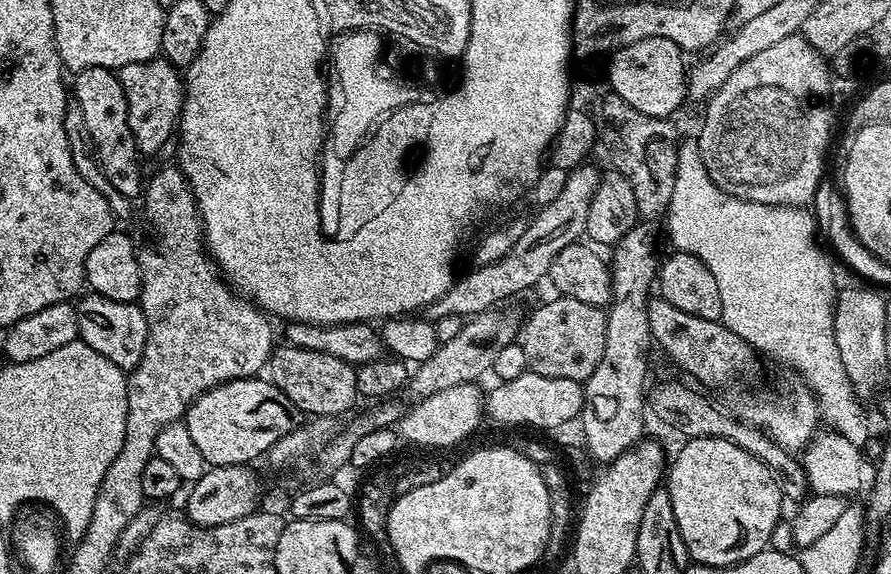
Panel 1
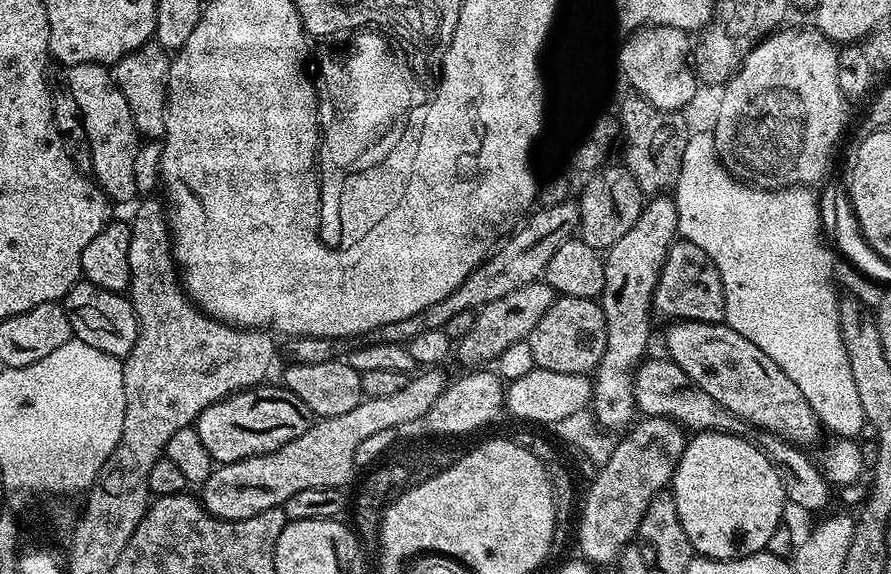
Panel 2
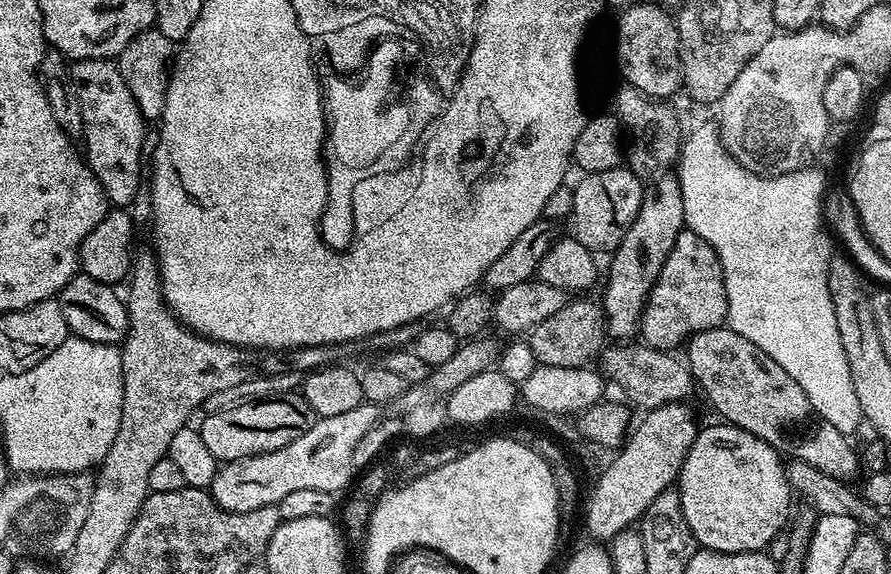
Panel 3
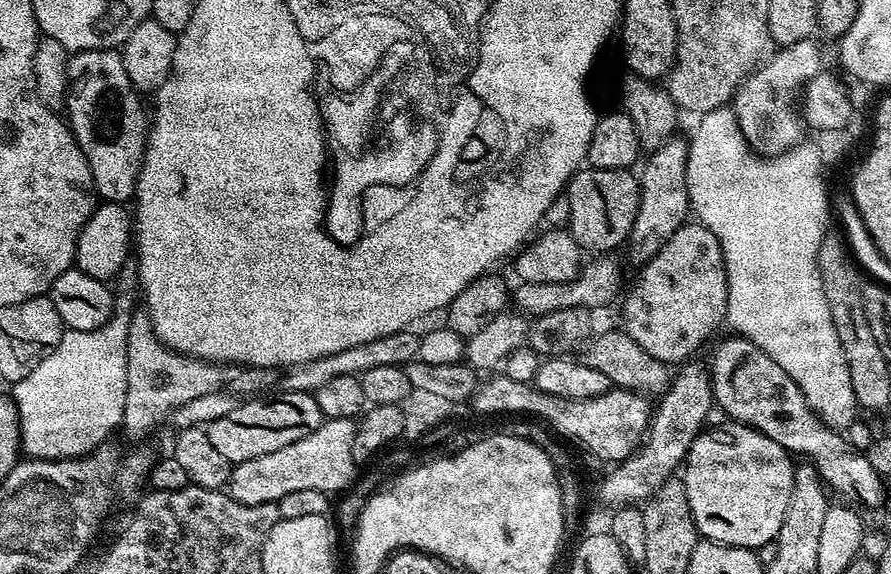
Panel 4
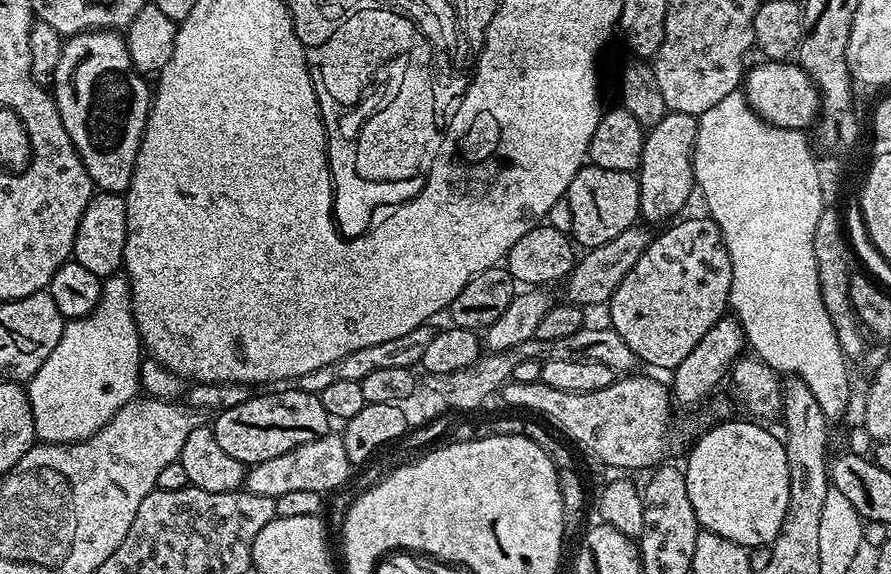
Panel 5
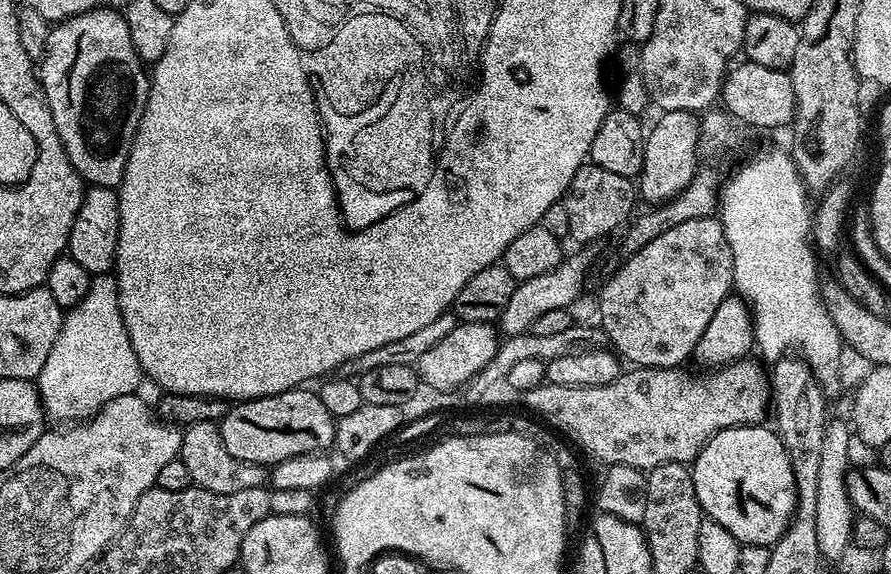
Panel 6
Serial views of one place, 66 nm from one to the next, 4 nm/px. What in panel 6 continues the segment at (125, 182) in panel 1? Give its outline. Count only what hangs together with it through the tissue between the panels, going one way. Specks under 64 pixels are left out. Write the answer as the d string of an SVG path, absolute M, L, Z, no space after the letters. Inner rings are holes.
M91 8L88 12L59 21L49 31L44 56L38 61L38 79L50 106L58 138L62 138L62 146L66 146L66 154L74 170L78 170L89 185L119 189L130 146L146 106L150 83L146 65L138 58L134 42L130 42L130 26L123 15L115 8Z

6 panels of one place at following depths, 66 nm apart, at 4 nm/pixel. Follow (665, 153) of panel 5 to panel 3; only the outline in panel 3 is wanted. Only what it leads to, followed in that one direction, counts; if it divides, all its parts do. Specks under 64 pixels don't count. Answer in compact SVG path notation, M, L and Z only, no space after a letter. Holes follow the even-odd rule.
M670 174L661 175L655 181L656 193L653 196L651 193L642 202L638 218L632 223L630 230L626 230L622 242L609 259L612 261L608 264L608 281L604 284L602 307L607 335L616 342L628 342L637 335L644 303L652 293L654 282L676 244L678 234L686 228L679 179L675 175L668 175Z

